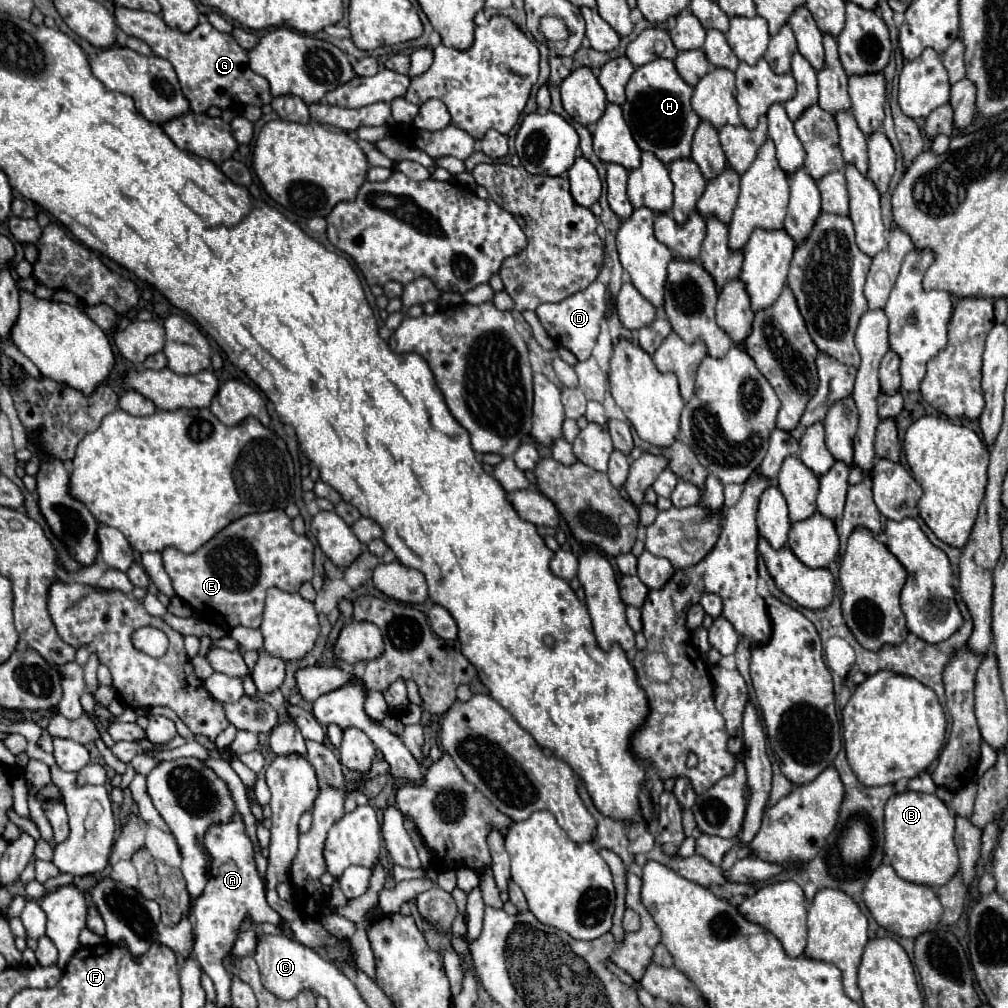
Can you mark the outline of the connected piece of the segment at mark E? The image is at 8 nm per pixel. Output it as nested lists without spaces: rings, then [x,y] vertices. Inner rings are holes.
[[[270,510],[270,512],[260,512],[260,514],[242,516],[242,518],[234,520],[232,524],[228,524],[220,534],[216,534],[210,542],[206,542],[206,544],[204,544],[198,552],[194,552],[194,554],[182,554],[182,552],[178,552],[176,548],[166,548],[166,550],[162,552],[164,568],[166,568],[166,572],[168,572],[170,580],[172,580],[172,586],[174,586],[176,596],[180,596],[184,602],[188,602],[188,604],[190,604],[198,614],[202,614],[204,618],[208,618],[208,620],[212,620],[212,622],[218,622],[218,624],[222,624],[222,626],[228,626],[230,630],[236,628],[236,626],[248,626],[248,628],[258,628],[258,626],[260,626],[260,622],[262,622],[262,612],[264,612],[264,594],[266,594],[268,588],[278,586],[278,588],[284,590],[284,592],[296,594],[304,582],[312,580],[312,570],[314,570],[314,566],[312,566],[312,556],[314,556],[314,546],[312,546],[312,542],[308,540],[308,536],[300,536],[300,534],[296,534],[296,532],[292,530],[292,520],[284,514],[284,510]],[[222,544],[242,544],[244,550],[238,550],[240,546],[236,546],[234,550],[228,552],[228,550],[222,550],[222,548],[220,548]]]

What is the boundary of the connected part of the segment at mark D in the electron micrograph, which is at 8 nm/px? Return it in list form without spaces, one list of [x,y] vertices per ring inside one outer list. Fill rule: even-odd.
[[[594,280],[588,288],[564,298],[558,304],[540,304],[536,308],[536,314],[552,340],[556,340],[558,344],[562,342],[562,346],[568,348],[578,360],[586,360],[596,344],[600,332],[600,320],[606,316],[604,296],[606,296],[606,286],[600,280]]]

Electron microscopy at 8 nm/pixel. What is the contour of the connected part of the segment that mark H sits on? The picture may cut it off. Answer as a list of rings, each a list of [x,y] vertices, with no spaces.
[[[656,58],[634,70],[626,84],[626,102],[622,104],[622,110],[640,150],[654,152],[666,164],[678,158],[690,158],[692,136],[700,124],[698,114],[690,106],[690,96],[692,86],[680,78],[672,60]]]

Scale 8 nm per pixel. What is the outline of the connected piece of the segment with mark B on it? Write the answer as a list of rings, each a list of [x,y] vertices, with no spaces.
[[[894,794],[886,804],[884,854],[900,878],[930,888],[944,886],[958,872],[958,852],[954,846],[954,816],[936,794]]]

